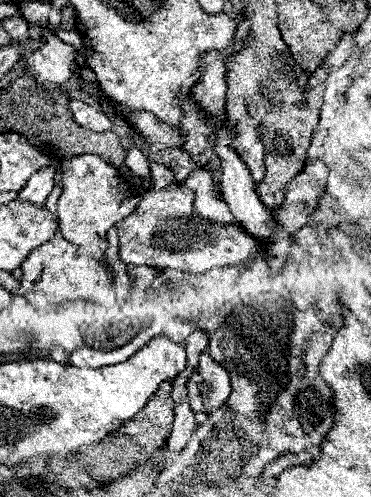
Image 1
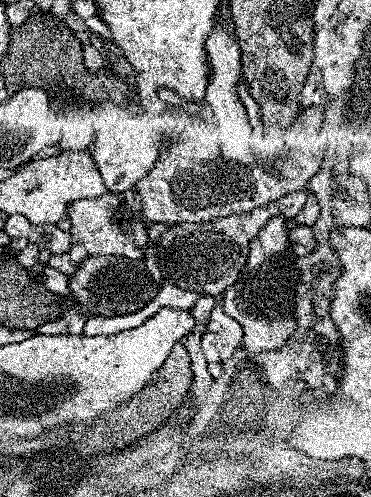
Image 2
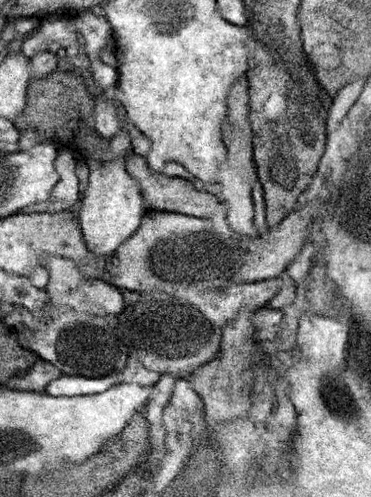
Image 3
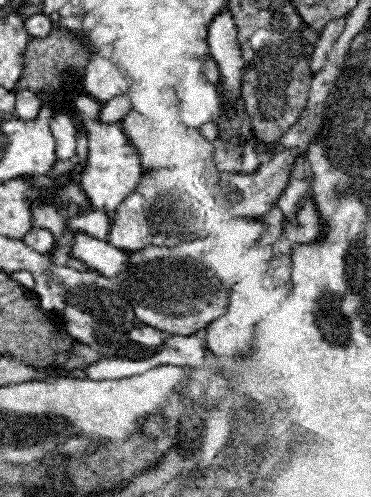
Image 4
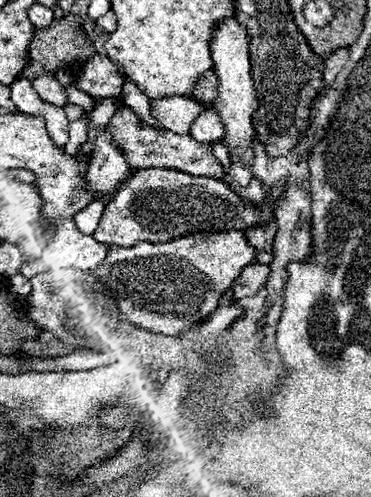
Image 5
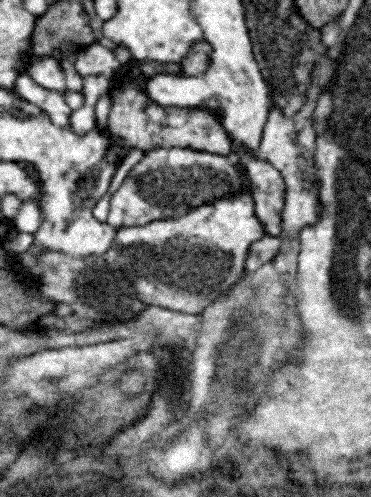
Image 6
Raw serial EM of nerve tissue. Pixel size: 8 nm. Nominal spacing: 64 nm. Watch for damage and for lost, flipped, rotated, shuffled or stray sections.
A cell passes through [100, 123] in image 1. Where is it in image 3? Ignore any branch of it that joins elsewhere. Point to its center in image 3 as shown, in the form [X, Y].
[107, 123]

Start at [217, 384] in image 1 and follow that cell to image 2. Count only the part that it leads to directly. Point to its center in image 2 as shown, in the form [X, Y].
[224, 336]

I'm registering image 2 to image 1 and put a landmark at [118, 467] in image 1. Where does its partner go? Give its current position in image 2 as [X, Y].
[140, 431]

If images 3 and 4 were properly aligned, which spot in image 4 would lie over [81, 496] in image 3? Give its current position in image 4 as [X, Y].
[124, 477]

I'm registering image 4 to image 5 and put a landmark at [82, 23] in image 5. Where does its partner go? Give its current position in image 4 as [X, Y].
[84, 27]

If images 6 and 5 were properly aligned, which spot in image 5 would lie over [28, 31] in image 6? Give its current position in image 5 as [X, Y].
[32, 38]

